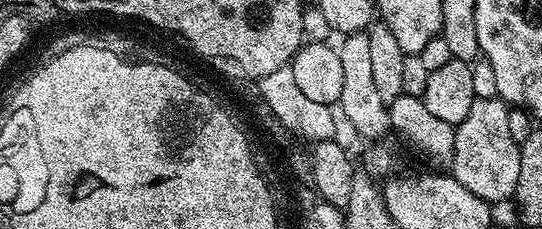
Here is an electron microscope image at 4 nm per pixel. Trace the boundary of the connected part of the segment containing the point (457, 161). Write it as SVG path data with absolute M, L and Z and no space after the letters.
M476 98L466 113L466 121L455 124L454 153L450 164L450 174L474 193L474 197L496 204L511 200L516 194L518 169L520 168L520 144L510 135L509 104L503 99Z

